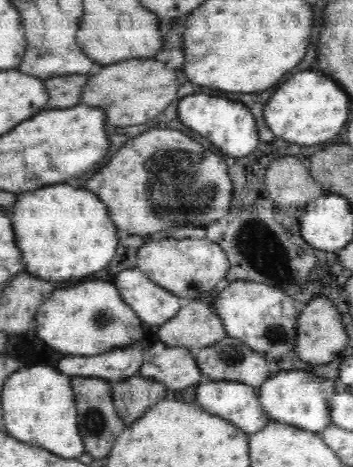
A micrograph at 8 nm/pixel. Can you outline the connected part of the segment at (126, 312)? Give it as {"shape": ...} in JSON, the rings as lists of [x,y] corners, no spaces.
{"shape":[[[90,280],[86,284],[80,286],[72,286],[72,288],[58,289],[50,298],[39,306],[40,310],[36,313],[37,337],[42,338],[48,346],[52,346],[54,350],[60,352],[68,352],[68,354],[78,354],[78,356],[96,356],[114,348],[122,348],[130,342],[144,341],[146,334],[144,330],[148,330],[142,320],[136,313],[122,302],[119,290],[115,284],[104,282],[104,280]]]}

